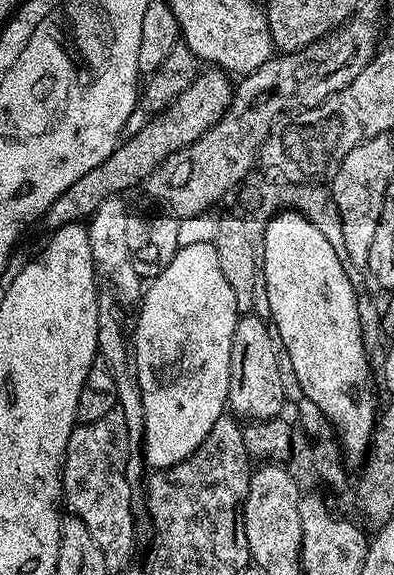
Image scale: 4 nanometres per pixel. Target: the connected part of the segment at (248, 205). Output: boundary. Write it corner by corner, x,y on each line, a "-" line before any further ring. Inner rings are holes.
308,180
306,182
274,181
248,181
242,187
242,190
244,189
243,195
239,198
239,206
242,210
239,210
244,215
263,213
266,216
271,216
276,212
284,210
296,210
298,214
305,216
309,220
309,224
314,224
325,235
325,240
329,240
329,244
333,244
333,252
337,252
337,260
341,260
341,264
345,268
349,280
358,283
360,281
359,274
361,274
361,270
360,267
353,264
353,260
349,260
349,251
345,249
345,232
341,229
341,212
337,212
337,204
333,200
330,189
315,180

